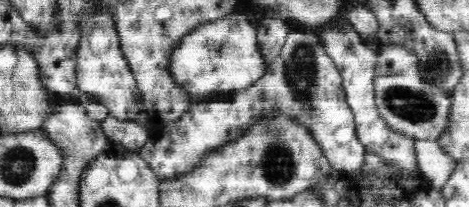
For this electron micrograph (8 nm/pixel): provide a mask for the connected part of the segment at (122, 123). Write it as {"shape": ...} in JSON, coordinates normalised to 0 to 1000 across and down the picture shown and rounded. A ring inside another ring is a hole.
{"shape":[[[237,556],[213,594],[235,686],[256,696],[277,729],[296,729],[320,676],[316,618],[303,594],[247,575]]]}

